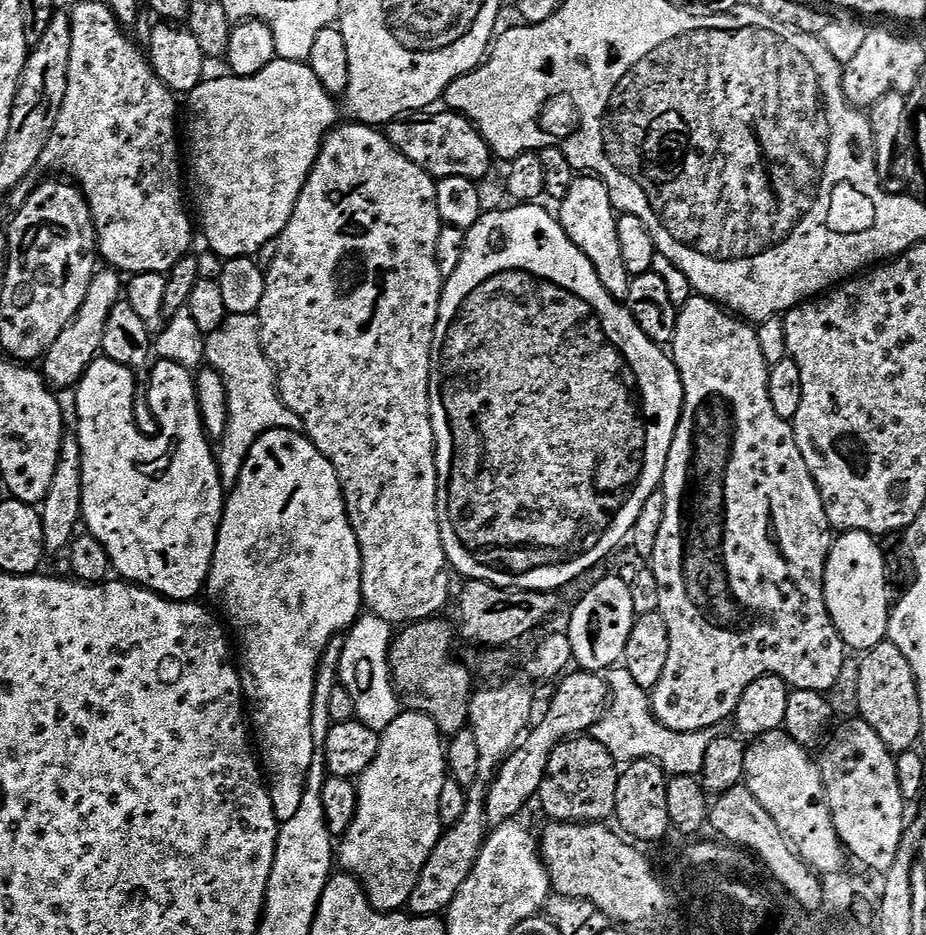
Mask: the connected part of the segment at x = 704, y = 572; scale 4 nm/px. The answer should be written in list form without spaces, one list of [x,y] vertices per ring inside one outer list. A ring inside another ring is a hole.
[[[692,294],[679,309],[670,355],[684,387],[684,409],[680,411],[680,424],[666,458],[662,485],[665,517],[650,559],[652,576],[656,579],[656,600],[660,603],[657,604],[658,610],[666,618],[666,630],[670,630],[670,654],[666,658],[666,667],[662,670],[658,686],[650,689],[650,711],[661,729],[669,728],[672,734],[695,734],[715,729],[715,724],[722,723],[727,716],[729,719],[735,713],[742,694],[746,694],[746,686],[763,676],[781,676],[792,690],[831,693],[831,688],[839,682],[844,672],[846,645],[830,618],[824,597],[824,564],[832,549],[834,529],[826,518],[824,503],[806,466],[806,458],[802,458],[802,450],[798,450],[795,427],[775,413],[768,389],[770,366],[766,358],[762,358],[762,346],[758,346],[756,328],[725,310],[716,301]]]

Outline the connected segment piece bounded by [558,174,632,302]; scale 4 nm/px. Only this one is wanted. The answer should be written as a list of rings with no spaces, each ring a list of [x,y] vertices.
[[[580,174],[573,179],[566,198],[559,201],[558,219],[564,233],[586,254],[590,266],[594,266],[594,274],[598,274],[598,282],[606,286],[606,290],[615,300],[627,301],[628,291],[632,285],[632,277],[626,270],[626,262],[622,262],[622,246],[618,246],[618,213],[612,207],[612,199],[608,187],[591,174]]]

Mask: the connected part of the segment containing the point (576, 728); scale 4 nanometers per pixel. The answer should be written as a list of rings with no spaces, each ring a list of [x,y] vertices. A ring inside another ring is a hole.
[[[572,670],[555,685],[556,693],[553,694],[544,717],[541,720],[539,717],[531,731],[508,753],[508,759],[496,769],[496,775],[487,785],[488,799],[484,815],[489,825],[497,826],[517,819],[521,815],[519,812],[531,800],[533,803],[537,799],[552,751],[563,740],[591,733],[593,726],[604,717],[610,703],[610,692],[608,696],[608,684],[604,679],[603,675],[594,672]]]

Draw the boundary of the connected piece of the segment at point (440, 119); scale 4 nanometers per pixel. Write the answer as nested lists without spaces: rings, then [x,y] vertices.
[[[443,110],[407,112],[386,125],[388,141],[414,166],[426,170],[436,180],[442,178],[470,178],[477,182],[485,179],[494,165],[494,157],[482,134],[459,112]]]

